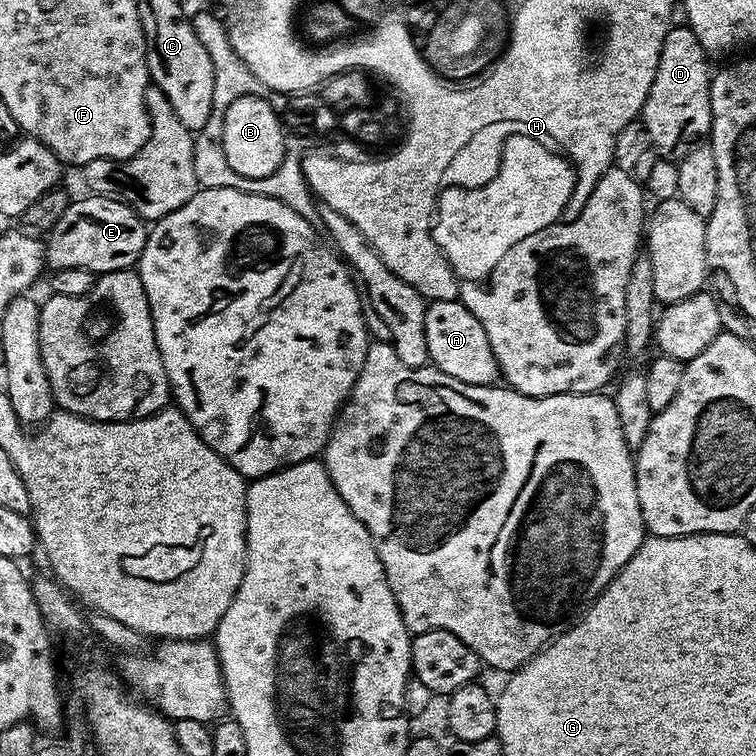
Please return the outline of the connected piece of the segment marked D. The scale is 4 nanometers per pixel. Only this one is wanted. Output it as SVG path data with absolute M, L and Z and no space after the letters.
M669 27L662 42L658 70L644 103L642 121L660 158L679 162L689 150L701 143L712 131L710 110L710 57L692 29Z

